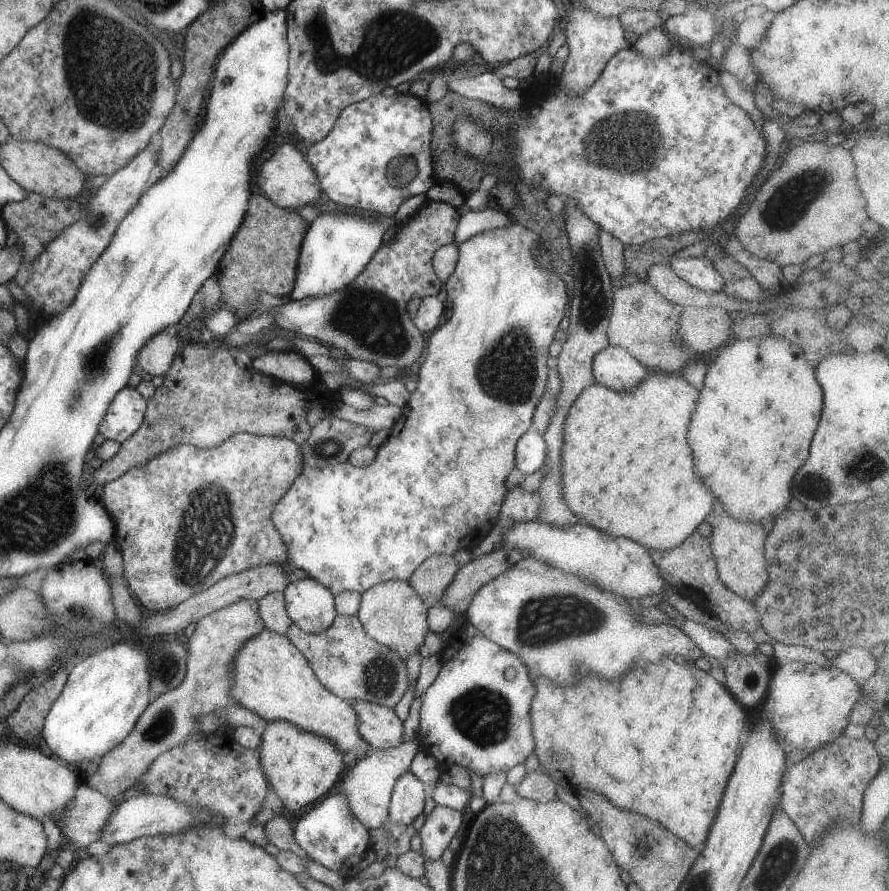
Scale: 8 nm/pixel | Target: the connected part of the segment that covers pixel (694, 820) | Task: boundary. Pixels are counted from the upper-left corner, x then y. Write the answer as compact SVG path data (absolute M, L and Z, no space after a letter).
M663 657L656 664L634 664L632 670L628 670L624 676L614 680L614 688L612 688L612 680L604 680L604 678L596 678L596 674L584 674L578 678L578 682L574 686L562 686L558 688L554 682L550 682L548 678L538 678L533 675L534 685L536 686L536 694L532 700L530 708L530 717L532 718L532 729L535 739L535 750L540 763L540 767L551 777L558 786L567 785L571 791L578 788L586 788L600 792L617 808L638 812L643 816L648 816L652 820L660 822L670 833L678 836L683 842L690 847L701 849L708 840L710 828L718 816L718 808L722 804L722 798L728 786L728 780L732 776L735 764L737 762L738 748L740 748L740 734L744 730L746 723L746 708L731 694L727 687L710 676L708 672L700 670L695 665L678 664L673 658Z

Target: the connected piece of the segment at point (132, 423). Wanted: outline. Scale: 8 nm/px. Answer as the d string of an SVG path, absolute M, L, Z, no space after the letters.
M124 386L108 406L98 431L104 438L122 443L140 428L146 416L147 400L138 390Z

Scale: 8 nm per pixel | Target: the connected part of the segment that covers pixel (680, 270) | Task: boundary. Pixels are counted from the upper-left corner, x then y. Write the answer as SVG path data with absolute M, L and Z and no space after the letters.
M702 257L695 258L672 258L669 262L675 274L688 282L690 286L694 286L705 292L718 292L723 290L724 280L722 276L716 272L713 262Z

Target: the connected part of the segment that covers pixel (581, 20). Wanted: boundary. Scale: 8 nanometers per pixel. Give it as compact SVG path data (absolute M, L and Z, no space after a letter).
M575 4L568 11L566 28L562 30L567 39L570 55L564 64L564 72L560 82L570 94L580 96L584 94L590 84L598 79L606 62L622 48L629 48L630 45L624 38L625 28L620 23L618 16L599 16L596 12Z

